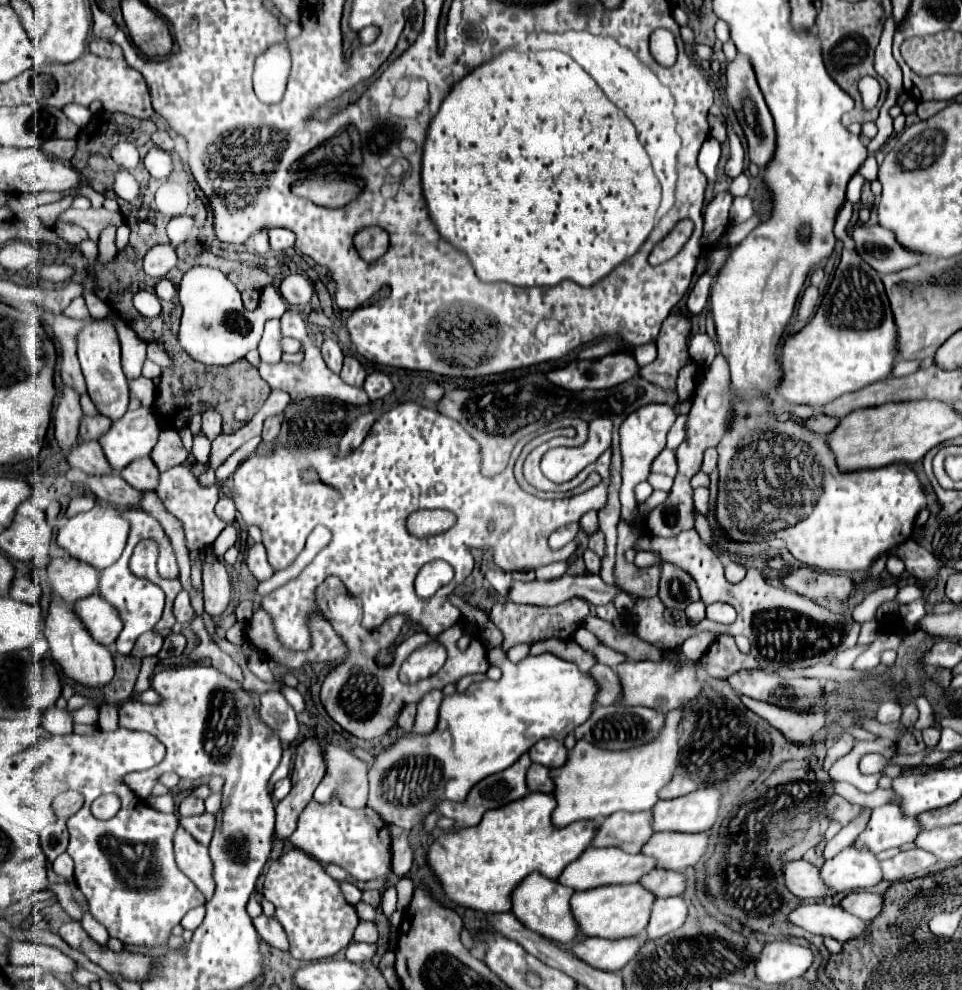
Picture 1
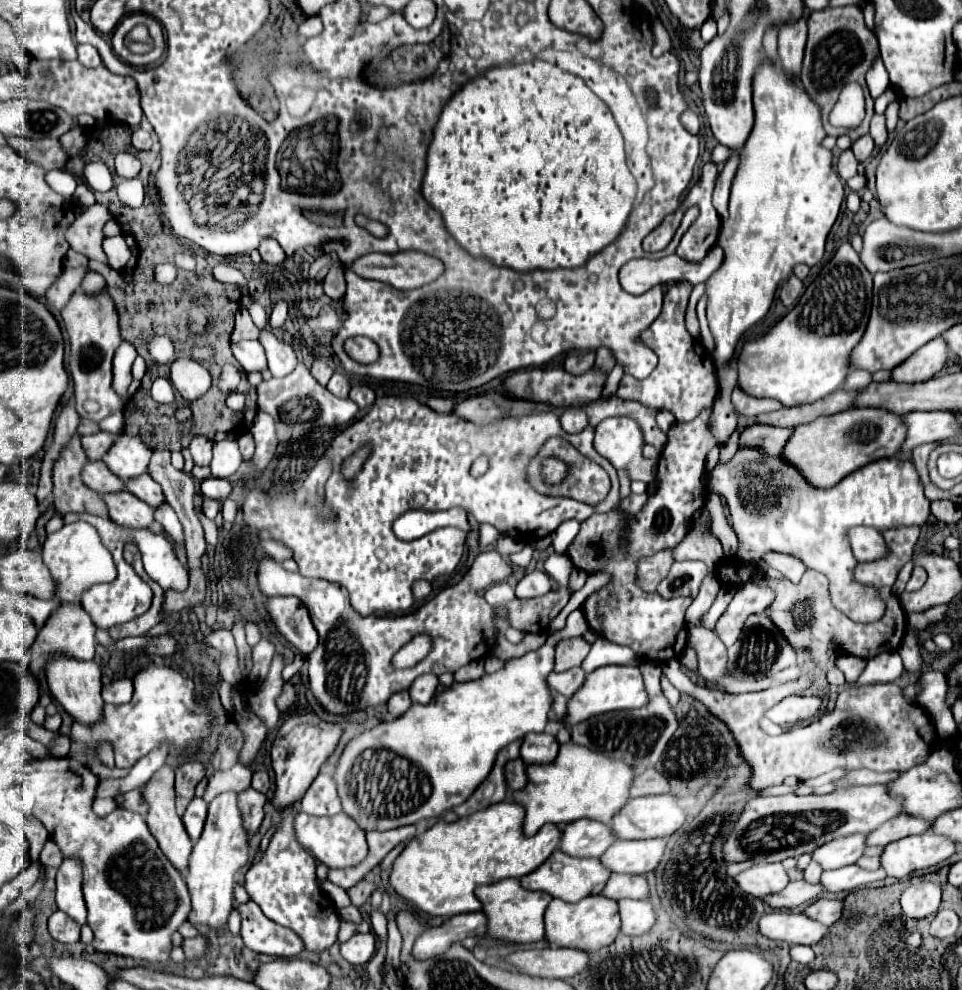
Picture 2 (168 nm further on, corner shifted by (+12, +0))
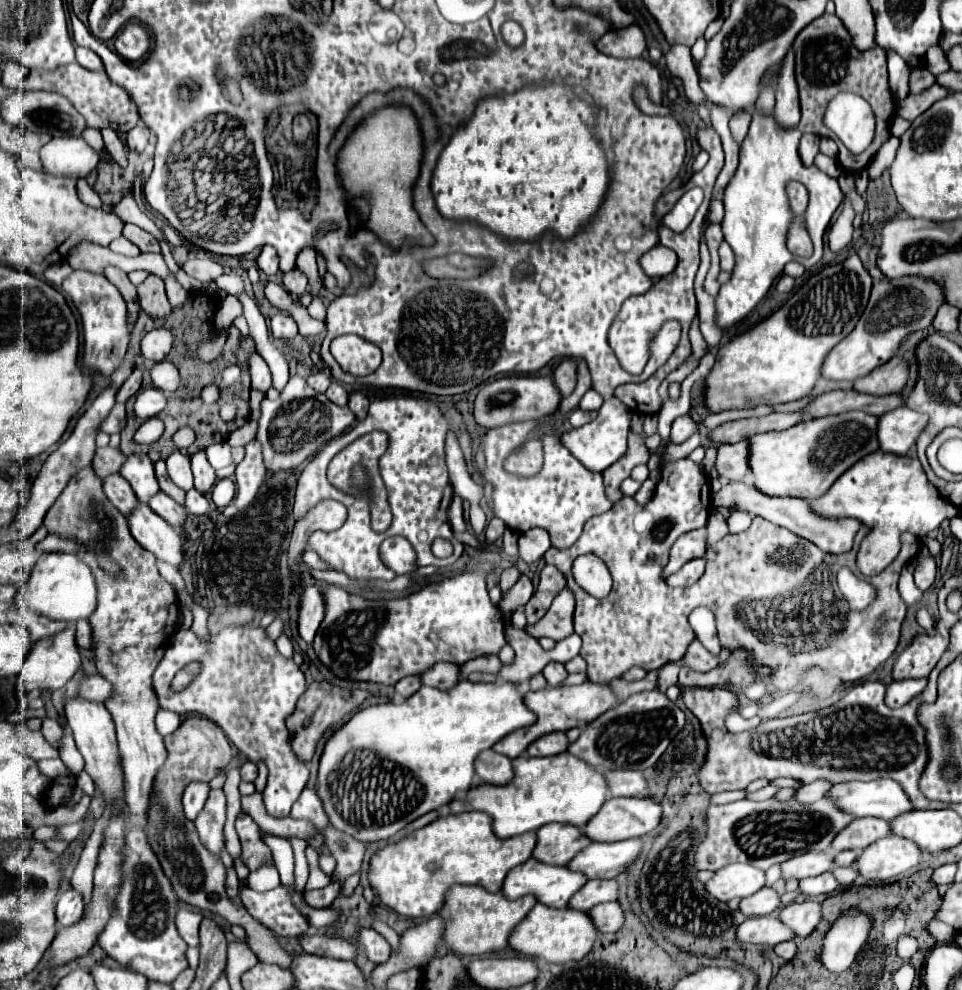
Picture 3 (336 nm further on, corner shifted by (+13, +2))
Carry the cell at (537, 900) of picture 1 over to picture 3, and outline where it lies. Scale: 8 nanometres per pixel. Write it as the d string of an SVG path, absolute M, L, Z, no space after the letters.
M453 885L447 891L447 901L439 911L441 917L447 917L447 933L443 933L443 943L451 953L459 955L485 955L495 953L507 947L511 929L531 911L535 897L525 895L515 901L507 901L503 893L489 893L479 885Z

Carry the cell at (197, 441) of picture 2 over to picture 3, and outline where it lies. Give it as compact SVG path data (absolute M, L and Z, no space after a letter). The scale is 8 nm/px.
M203 451L199 453L193 453L191 455L191 463L193 463L193 477L195 477L195 489L201 493L201 495L207 495L215 481L217 481L217 475L213 471L213 467L209 465L207 457Z

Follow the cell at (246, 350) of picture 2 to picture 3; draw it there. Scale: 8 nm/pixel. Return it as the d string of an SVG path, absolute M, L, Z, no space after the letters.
M255 351L251 355L251 389L255 391L261 391L263 397L267 395L271 387L271 373L269 373L269 367L267 363L263 361L263 357Z

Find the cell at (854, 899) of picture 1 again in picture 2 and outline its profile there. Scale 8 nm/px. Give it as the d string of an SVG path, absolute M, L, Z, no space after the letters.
M818 899L804 913L824 925L834 925L842 917L842 899Z

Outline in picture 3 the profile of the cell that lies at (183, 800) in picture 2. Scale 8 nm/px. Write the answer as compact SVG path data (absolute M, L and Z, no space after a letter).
M187 717L177 731L163 737L165 749L167 749L167 761L163 763L163 769L159 769L159 777L155 777L155 809L151 809L151 817L147 817L147 825L143 827L147 843L151 849L155 849L155 855L159 857L159 863L163 865L163 871L167 873L175 893L179 893L179 899L199 907L203 911L221 915L231 925L241 925L247 931L249 947L255 951L259 961L275 963L279 967L291 965L291 955L279 945L277 935L271 933L261 925L261 921L255 921L243 907L243 903L235 903L225 893L225 865L221 861L215 861L207 849L203 849L199 835L195 831L193 821L187 821L181 805L183 789L191 781L211 781L219 773L227 769L227 765L233 759L233 749L225 733L219 729L219 725L211 723L207 717Z

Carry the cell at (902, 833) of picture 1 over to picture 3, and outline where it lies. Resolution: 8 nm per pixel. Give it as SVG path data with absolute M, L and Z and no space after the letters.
M805 853L781 863L781 879L807 879L821 875L833 867L833 857L827 853Z

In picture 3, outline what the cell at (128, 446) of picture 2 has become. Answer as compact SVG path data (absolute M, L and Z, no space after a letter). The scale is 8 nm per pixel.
M129 455L121 467L121 475L129 481L141 503L149 503L149 499L161 491L153 471L153 463L147 455Z

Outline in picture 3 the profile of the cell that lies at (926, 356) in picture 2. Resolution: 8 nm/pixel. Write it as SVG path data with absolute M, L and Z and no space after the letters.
M893 357L887 361L887 365L875 367L867 377L859 377L853 381L853 389L859 393L871 393L871 395L891 395L899 393L907 381L907 365L903 359Z

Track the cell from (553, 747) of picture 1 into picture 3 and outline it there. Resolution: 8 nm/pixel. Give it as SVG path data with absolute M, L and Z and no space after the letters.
M555 731L555 733L547 733L543 737L539 737L535 743L529 745L527 755L531 757L549 757L549 755L559 755L563 751L567 751L569 747L569 739L563 731Z

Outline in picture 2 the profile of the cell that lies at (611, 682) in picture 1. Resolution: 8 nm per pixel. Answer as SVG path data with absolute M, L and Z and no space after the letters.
M574 667L574 669L564 671L564 673L548 675L548 685L550 685L550 689L554 689L554 691L562 693L566 699L570 699L584 685L584 679L586 679L584 669Z

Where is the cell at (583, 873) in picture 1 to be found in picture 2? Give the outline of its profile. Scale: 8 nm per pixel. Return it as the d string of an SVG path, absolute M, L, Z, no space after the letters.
M554 851L548 857L548 861L544 861L536 871L532 871L532 875L524 875L524 879L520 881L526 889L546 891L552 897L576 903L588 895L598 895L604 889L604 883L610 879L610 875L612 871L608 871L608 867L604 867L604 863L600 863L598 857L570 857L562 851Z

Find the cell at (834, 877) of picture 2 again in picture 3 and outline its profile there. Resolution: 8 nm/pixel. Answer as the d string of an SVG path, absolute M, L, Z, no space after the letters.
M821 873L817 877L809 877L809 879L801 879L799 881L799 891L803 895L809 895L809 897L815 897L815 895L829 895L833 893L835 889L839 889L839 883L835 881L833 873Z

